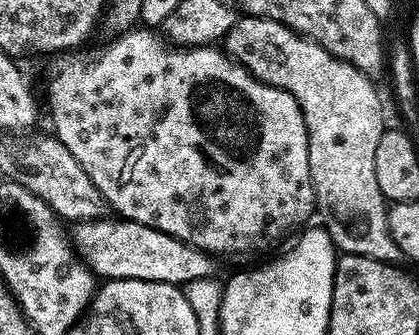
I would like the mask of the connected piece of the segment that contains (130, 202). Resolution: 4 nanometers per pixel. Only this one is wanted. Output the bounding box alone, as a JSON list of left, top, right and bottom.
[46,28,316,256]

